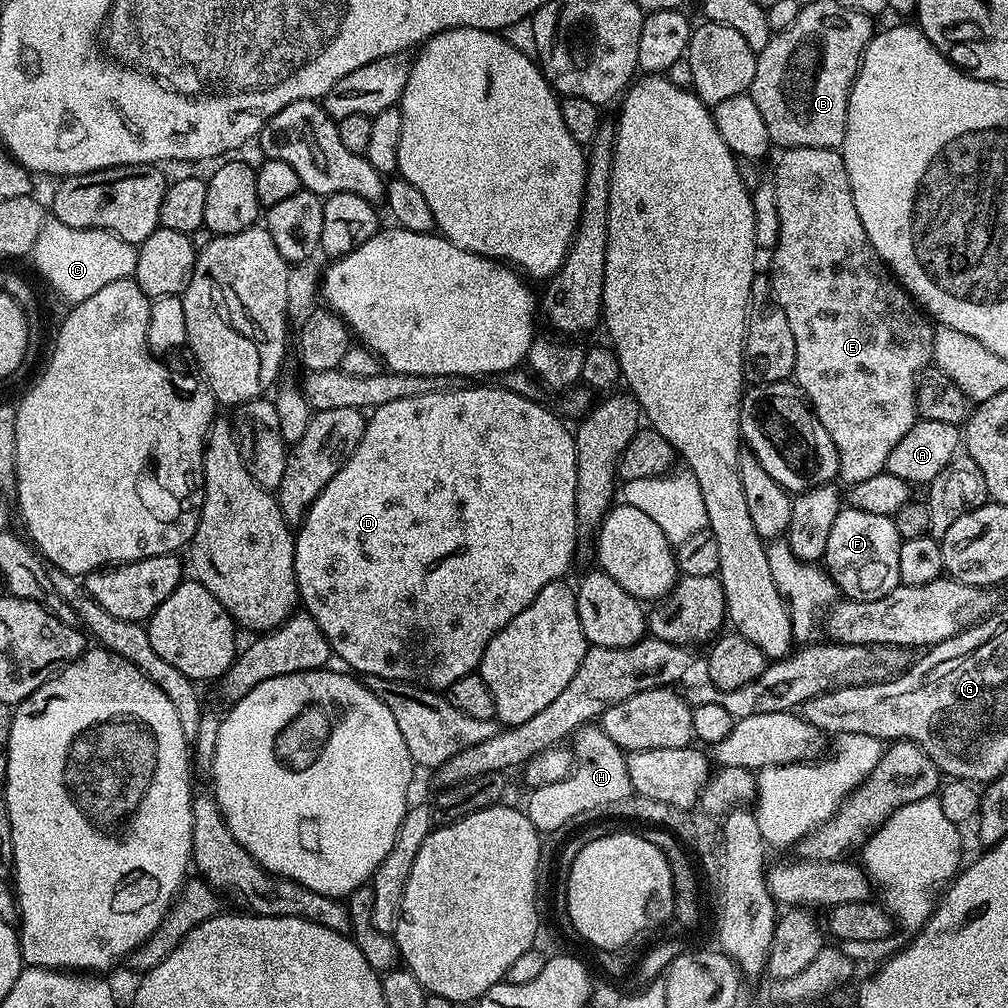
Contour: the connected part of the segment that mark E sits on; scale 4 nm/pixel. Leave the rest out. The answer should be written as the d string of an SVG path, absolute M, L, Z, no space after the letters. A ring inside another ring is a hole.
M785 148L779 153L780 161L776 164L774 183L778 194L778 222L780 233L776 247L771 249L772 272L770 283L776 304L790 318L790 331L794 334L794 350L796 351L795 383L804 394L805 400L812 405L818 422L826 426L826 434L830 434L830 442L838 450L841 481L851 486L858 482L866 482L866 478L874 478L874 474L885 471L888 467L890 450L898 446L902 434L910 430L917 422L916 392L918 377L933 363L932 359L932 334L934 324L926 315L923 308L909 296L900 281L888 270L884 259L876 253L870 238L866 238L866 230L862 226L862 218L858 218L858 206L854 206L850 178L846 174L843 155L835 148Z

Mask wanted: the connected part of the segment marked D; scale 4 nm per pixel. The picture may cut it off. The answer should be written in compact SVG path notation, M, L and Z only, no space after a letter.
M453 386L447 392L431 392L430 394L418 394L414 398L398 398L398 402L386 402L386 406L378 406L371 409L364 425L364 433L358 442L356 449L348 453L344 465L326 482L326 486L318 494L318 498L305 512L303 520L299 521L298 531L294 536L296 545L294 546L294 574L296 575L296 591L299 603L303 611L309 612L318 622L322 634L330 642L333 653L337 657L341 656L347 667L353 673L363 674L365 677L377 676L387 680L402 680L405 684L414 684L429 690L447 690L450 682L458 682L458 678L466 678L466 674L477 671L482 662L482 654L486 646L512 621L534 598L538 598L538 590L542 586L550 586L550 582L564 580L567 577L568 567L572 564L572 555L576 552L576 540L578 541L578 529L576 526L576 437L554 413L548 408L543 408L532 396L519 396L503 386L496 388L459 388Z

